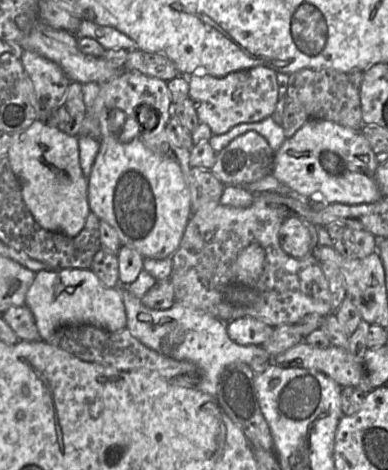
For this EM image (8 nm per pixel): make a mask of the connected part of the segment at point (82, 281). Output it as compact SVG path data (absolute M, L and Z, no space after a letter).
M91 269L40 270L29 287L25 305L31 310L40 340L49 340L61 327L87 324L108 332L126 328L127 317L119 287L105 286Z

